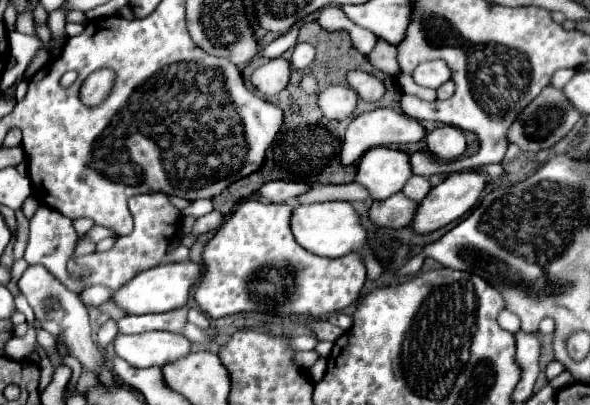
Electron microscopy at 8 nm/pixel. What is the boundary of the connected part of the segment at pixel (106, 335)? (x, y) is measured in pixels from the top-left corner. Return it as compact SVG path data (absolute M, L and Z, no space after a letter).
M109 320L109 322L105 322L105 324L99 328L99 332L97 332L97 340L99 340L99 344L101 344L101 346L107 346L107 344L111 344L115 336L117 336L115 320Z

